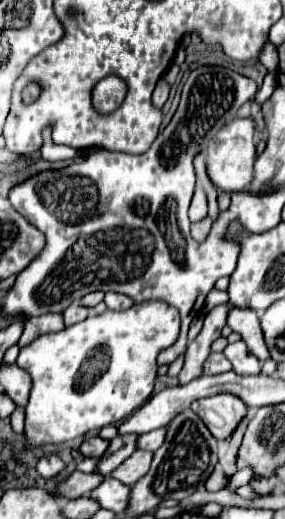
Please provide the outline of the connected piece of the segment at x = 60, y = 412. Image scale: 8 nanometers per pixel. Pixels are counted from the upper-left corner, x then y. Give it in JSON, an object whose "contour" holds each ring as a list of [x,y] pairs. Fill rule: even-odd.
{"contour":[[[148,301],[132,305],[128,311],[104,311],[102,315],[90,315],[80,323],[64,327],[62,331],[44,333],[30,345],[22,347],[18,355],[18,367],[26,369],[32,377],[24,423],[26,449],[62,445],[66,441],[84,437],[88,431],[116,425],[130,417],[130,413],[142,407],[150,397],[156,379],[158,351],[170,347],[176,341],[178,329],[180,321],[174,307],[162,301]]]}

